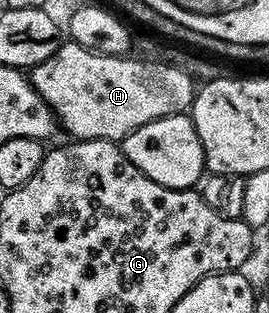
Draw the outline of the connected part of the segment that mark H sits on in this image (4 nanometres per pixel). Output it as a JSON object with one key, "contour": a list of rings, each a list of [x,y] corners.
{"contour":[[[63,43],[60,44],[56,53],[49,55],[49,59],[45,59],[45,63],[37,63],[29,70],[29,80],[31,86],[41,95],[41,99],[45,99],[47,106],[55,112],[56,122],[61,126],[61,129],[71,133],[67,135],[80,141],[114,141],[119,143],[122,142],[124,137],[129,136],[133,131],[137,131],[137,127],[145,127],[145,123],[153,123],[153,119],[165,119],[169,115],[187,113],[195,100],[197,92],[196,82],[191,82],[191,77],[185,70],[178,69],[175,65],[166,65],[163,61],[138,61],[137,58],[131,56],[110,57],[109,55],[94,53],[74,43]]]}

